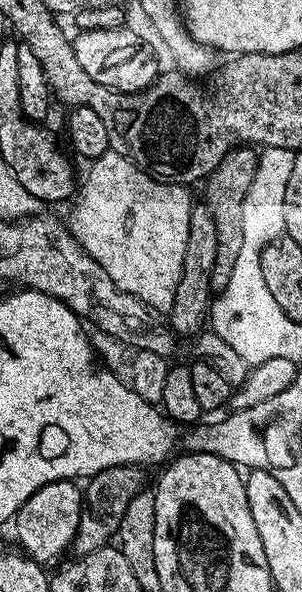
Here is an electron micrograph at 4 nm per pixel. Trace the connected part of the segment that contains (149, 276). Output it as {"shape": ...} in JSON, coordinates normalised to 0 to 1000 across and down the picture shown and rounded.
{"shape":[[[368,257],[325,270],[331,280],[331,328],[262,329],[265,343],[219,368],[228,392],[245,397],[258,412],[338,453],[364,473],[421,497],[457,500],[507,525],[550,527],[576,514],[576,486],[589,486],[589,466],[603,466],[603,432],[616,432],[616,399],[629,399],[629,358],[642,346],[632,319],[536,307],[523,301],[467,287],[460,280],[397,260]]]}

